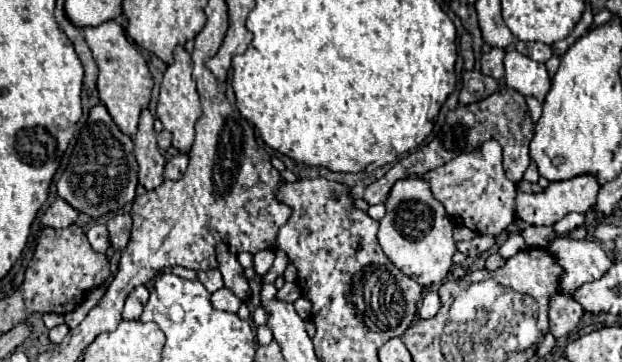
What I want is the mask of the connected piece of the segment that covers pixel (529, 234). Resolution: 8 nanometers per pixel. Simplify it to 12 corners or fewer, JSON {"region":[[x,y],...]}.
{"region":[[528,226],[522,234],[528,246],[546,248],[552,226]]}

